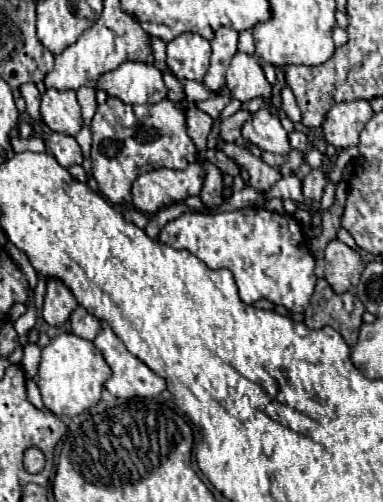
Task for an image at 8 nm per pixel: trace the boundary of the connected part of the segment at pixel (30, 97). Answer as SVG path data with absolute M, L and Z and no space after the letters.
M33 82L23 84L23 86L21 86L21 94L23 94L23 98L25 98L27 114L31 116L33 124L41 124L41 110L39 110L39 106L41 106L41 96L39 96L37 86L35 86Z

